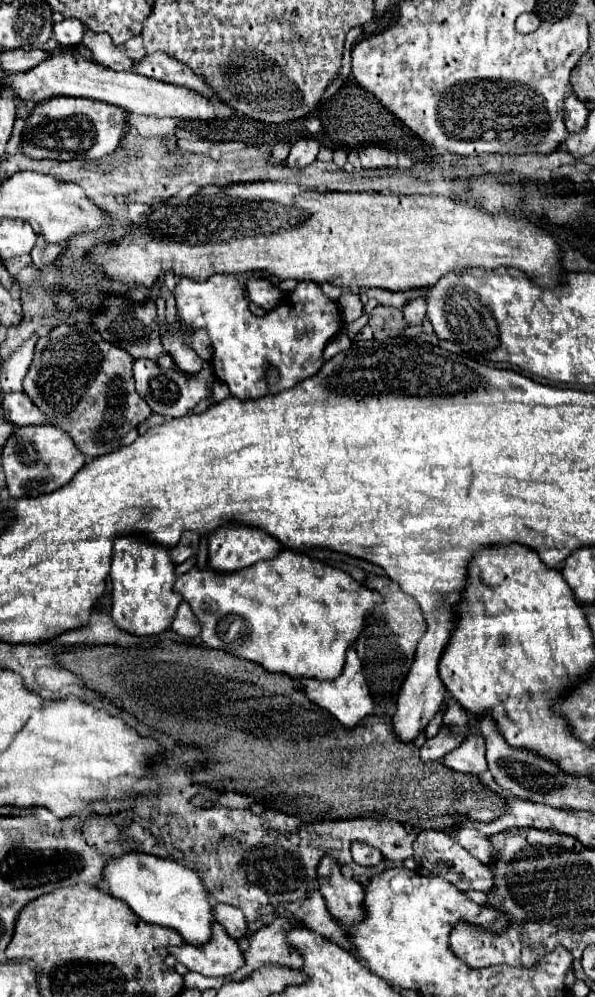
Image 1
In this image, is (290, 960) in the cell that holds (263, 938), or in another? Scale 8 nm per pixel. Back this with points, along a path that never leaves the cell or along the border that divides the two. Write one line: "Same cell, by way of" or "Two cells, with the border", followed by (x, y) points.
Same cell, by way of (284, 955)

